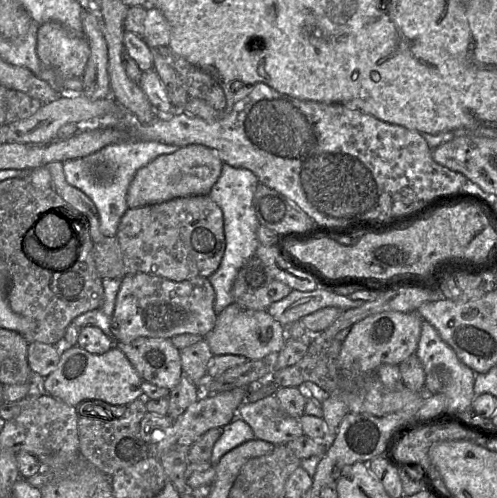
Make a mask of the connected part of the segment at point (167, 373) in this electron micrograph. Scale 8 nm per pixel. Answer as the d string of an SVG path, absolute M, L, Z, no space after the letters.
M140 337L131 343L115 342L141 379L172 390L183 376L180 350L171 339Z

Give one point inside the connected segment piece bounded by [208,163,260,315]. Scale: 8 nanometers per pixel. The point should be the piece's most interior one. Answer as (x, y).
(234, 191)

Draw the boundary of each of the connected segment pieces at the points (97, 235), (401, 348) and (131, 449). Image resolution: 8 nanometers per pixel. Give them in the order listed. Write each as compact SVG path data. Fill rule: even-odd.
M50 162L45 165L52 178L52 188L56 193L79 214L88 224L89 235L94 244L104 240L105 236L99 229L99 218L93 201L82 191L70 186L63 173L63 162Z
M389 311L370 315L357 322L345 340L339 355L340 366L351 373L376 371L383 364L399 365L415 354L421 335L423 319L416 312Z
M139 398L127 406L126 413L113 420L78 416L79 452L81 459L89 462L100 472L112 477L120 469L150 458L148 446L140 437L140 423L147 413L146 399Z

